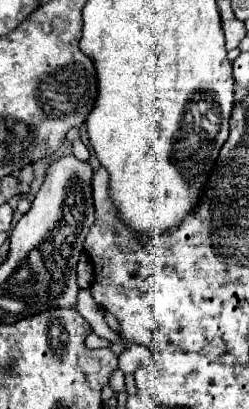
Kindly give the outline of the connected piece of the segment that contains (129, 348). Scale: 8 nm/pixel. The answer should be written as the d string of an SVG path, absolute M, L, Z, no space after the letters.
M136 342L126 344L124 352L120 354L120 370L124 374L134 374L138 368L148 366L150 362L152 362L150 350L142 344L136 344Z

